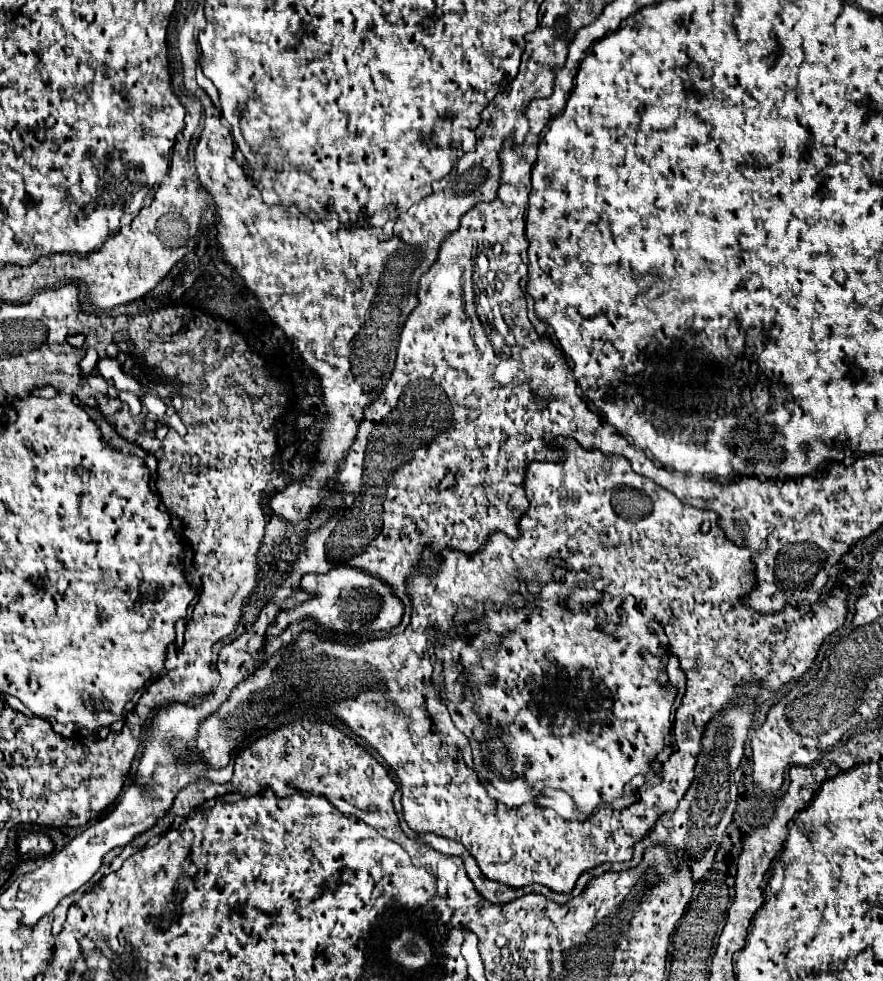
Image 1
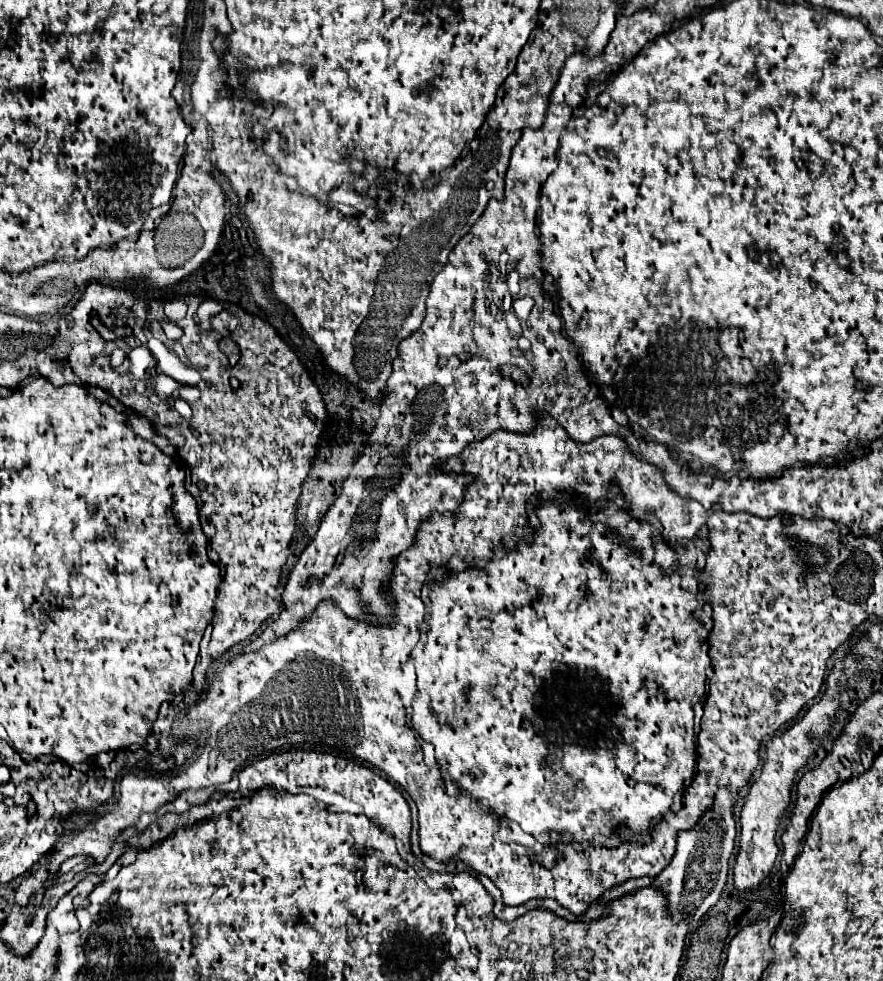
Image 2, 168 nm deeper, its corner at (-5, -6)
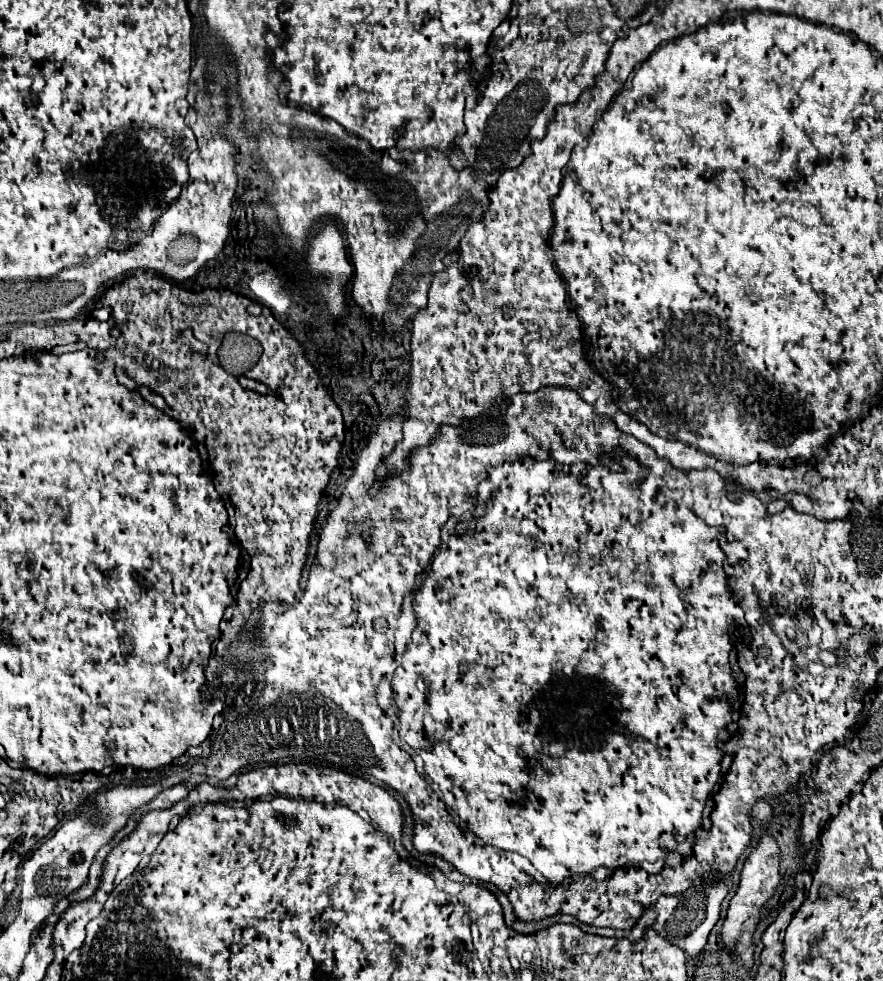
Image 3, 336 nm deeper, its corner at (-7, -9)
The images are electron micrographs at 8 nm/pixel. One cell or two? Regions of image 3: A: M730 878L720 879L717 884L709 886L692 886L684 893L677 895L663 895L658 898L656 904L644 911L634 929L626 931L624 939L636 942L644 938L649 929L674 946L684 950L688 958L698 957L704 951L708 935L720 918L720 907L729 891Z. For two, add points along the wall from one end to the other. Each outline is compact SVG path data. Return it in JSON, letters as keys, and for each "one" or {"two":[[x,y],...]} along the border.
{"A":"one"}

